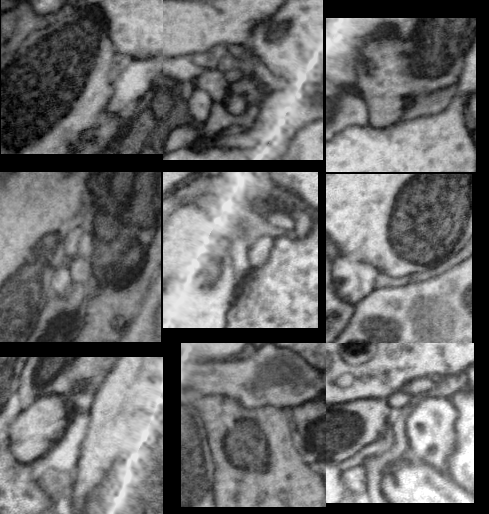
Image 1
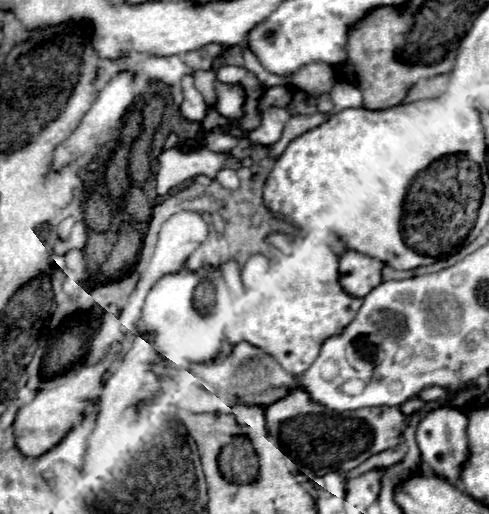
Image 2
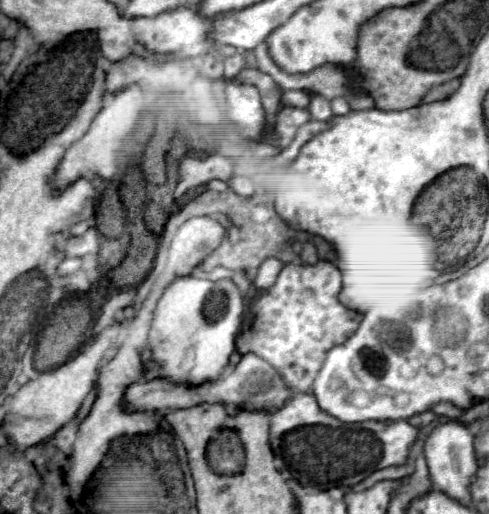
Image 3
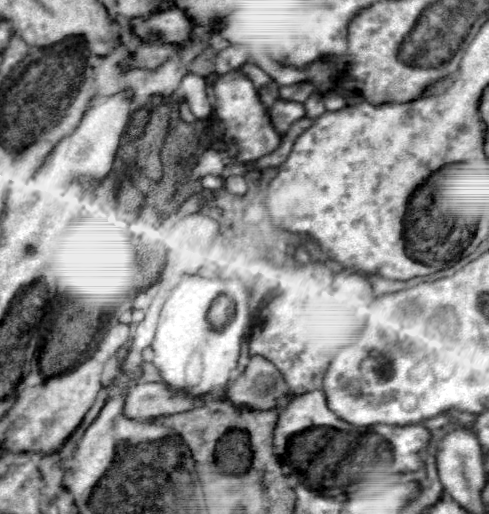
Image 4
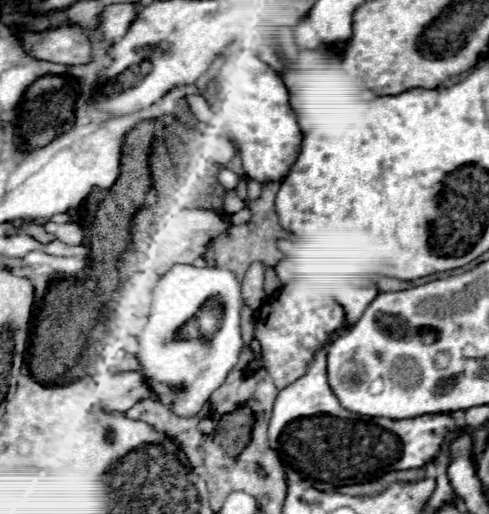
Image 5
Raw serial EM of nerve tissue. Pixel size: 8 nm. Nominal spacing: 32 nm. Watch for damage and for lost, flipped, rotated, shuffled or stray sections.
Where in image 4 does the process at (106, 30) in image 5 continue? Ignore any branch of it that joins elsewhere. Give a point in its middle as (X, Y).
(135, 2)

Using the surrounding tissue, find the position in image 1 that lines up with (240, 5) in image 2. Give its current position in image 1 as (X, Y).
(247, 5)

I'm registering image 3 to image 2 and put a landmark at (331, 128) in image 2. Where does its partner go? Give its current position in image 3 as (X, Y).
(345, 133)

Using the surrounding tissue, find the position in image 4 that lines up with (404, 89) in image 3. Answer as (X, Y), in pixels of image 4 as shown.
(397, 86)

